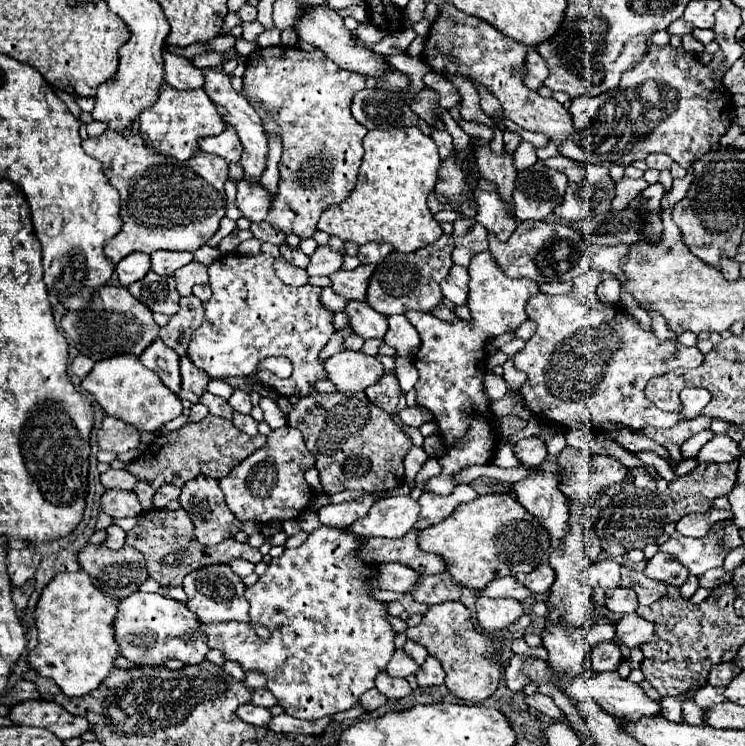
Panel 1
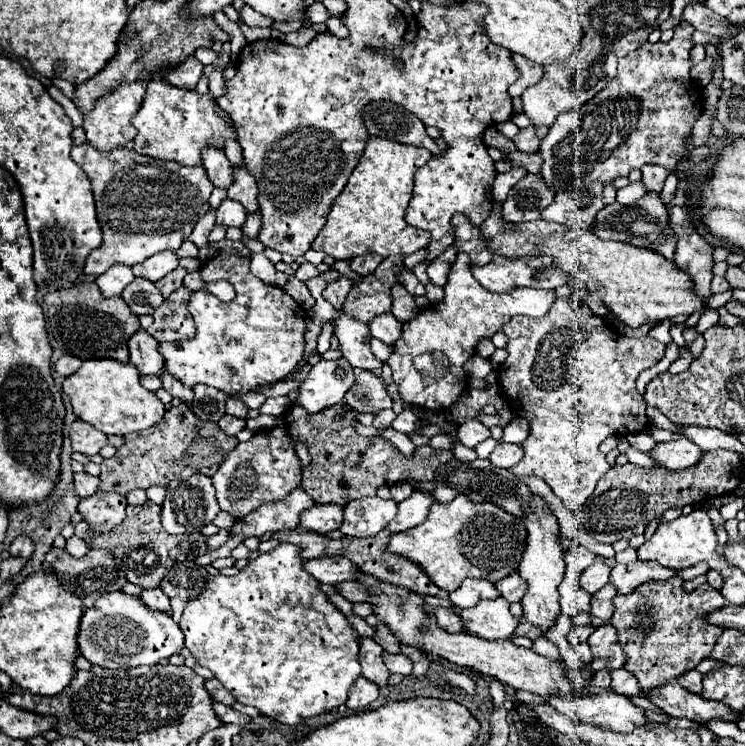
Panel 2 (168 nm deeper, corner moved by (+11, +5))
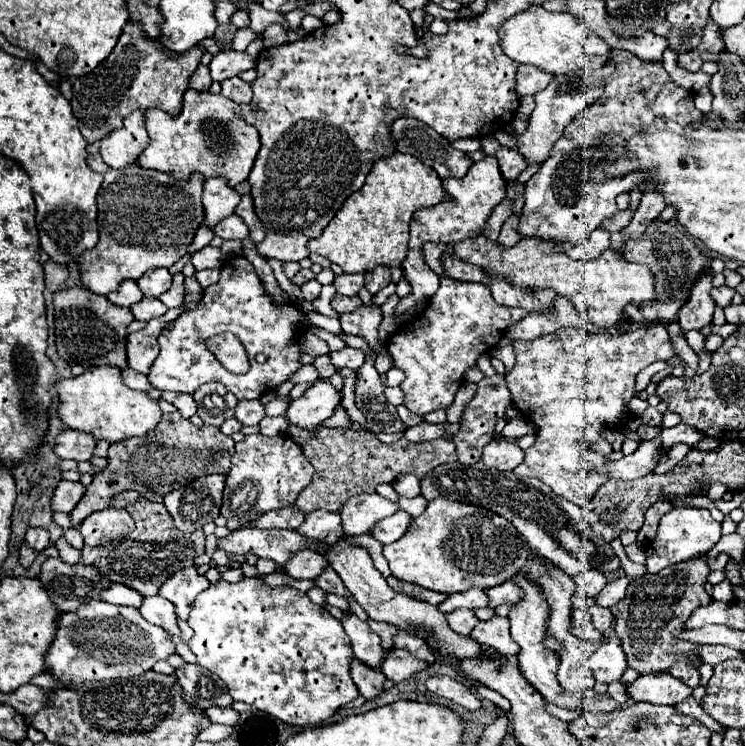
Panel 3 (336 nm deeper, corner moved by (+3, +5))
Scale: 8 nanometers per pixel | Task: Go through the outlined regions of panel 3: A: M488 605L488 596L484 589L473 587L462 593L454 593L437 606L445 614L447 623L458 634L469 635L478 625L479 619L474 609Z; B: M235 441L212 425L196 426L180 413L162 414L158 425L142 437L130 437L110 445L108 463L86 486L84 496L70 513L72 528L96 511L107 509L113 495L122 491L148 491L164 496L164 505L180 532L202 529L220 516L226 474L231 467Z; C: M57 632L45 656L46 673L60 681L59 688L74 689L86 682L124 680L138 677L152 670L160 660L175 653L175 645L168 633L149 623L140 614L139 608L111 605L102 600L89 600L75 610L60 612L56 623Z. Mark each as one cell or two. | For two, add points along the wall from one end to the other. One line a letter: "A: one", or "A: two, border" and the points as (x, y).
A: two, border (472, 610), (461, 607), (445, 614)
B: two, border (225, 475), (211, 473), (196, 477), (183, 487), (175, 488), (164, 496)
C: one

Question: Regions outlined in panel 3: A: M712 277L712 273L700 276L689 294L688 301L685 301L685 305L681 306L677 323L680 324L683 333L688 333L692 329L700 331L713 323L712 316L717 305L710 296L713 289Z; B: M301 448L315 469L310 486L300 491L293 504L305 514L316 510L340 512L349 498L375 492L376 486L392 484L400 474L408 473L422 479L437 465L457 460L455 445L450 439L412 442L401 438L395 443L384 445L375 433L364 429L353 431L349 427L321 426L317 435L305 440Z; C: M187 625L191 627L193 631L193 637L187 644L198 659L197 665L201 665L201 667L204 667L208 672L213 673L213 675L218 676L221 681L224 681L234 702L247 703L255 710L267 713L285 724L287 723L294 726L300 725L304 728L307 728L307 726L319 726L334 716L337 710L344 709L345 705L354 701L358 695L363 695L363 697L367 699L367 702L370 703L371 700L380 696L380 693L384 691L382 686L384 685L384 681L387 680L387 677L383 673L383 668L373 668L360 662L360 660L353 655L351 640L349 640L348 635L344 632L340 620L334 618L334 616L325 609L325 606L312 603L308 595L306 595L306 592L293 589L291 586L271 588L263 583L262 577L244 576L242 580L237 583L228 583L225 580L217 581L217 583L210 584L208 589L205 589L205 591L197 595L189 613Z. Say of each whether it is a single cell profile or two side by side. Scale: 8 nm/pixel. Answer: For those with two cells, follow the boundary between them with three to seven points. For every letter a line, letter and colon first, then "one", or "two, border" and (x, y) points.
A: one
B: one
C: two, border (354, 656), (351, 659), (349, 670), (350, 676), (360, 694)

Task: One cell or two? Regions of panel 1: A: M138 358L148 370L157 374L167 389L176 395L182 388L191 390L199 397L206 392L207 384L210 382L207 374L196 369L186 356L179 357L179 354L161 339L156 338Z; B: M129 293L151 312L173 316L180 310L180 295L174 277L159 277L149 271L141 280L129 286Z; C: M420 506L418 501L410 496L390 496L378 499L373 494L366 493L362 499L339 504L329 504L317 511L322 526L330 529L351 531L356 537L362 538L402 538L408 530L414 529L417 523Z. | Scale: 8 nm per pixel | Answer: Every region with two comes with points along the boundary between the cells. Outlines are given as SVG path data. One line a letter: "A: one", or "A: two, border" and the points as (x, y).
A: two, border (180, 357), (179, 372), (180, 385), (182, 387)
B: one
C: two, border (378, 499), (362, 517), (359, 517), (347, 528)

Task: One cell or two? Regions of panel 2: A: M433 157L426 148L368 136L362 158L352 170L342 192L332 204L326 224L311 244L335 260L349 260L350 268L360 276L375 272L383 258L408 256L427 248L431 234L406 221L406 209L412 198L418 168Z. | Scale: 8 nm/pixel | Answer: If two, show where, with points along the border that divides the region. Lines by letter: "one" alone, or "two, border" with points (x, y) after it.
A: two, border (383, 257), (377, 252), (365, 252), (362, 255), (353, 256), (349, 260)

